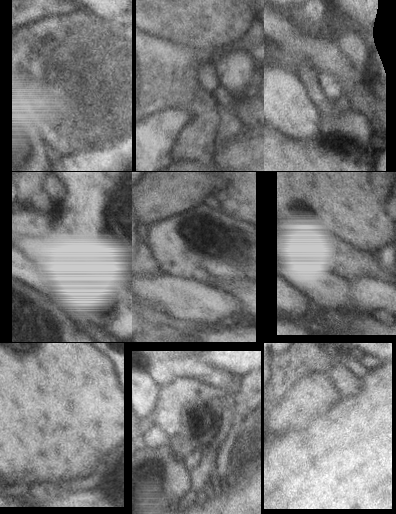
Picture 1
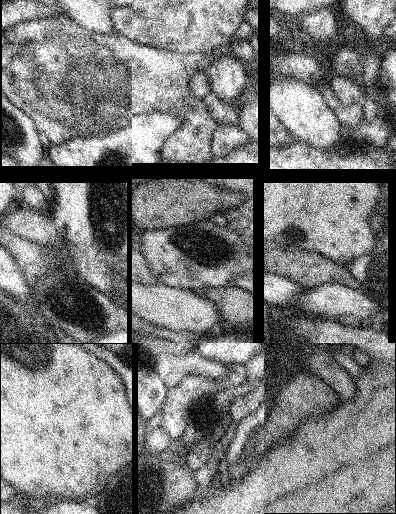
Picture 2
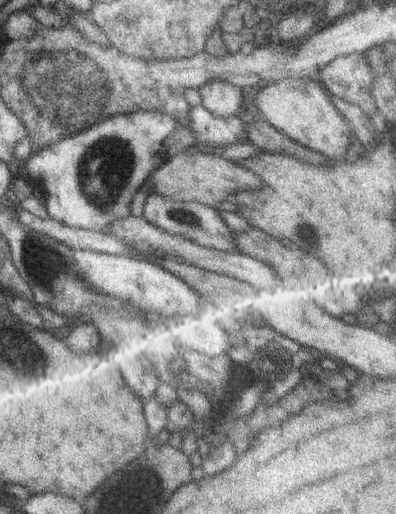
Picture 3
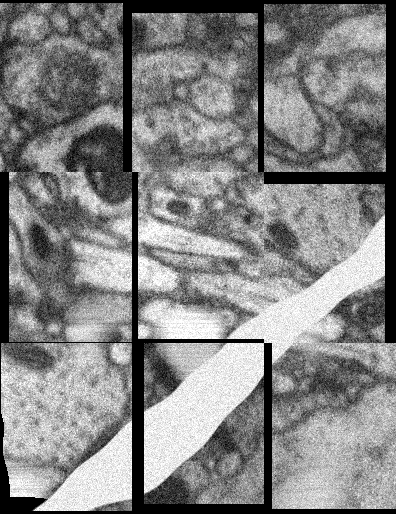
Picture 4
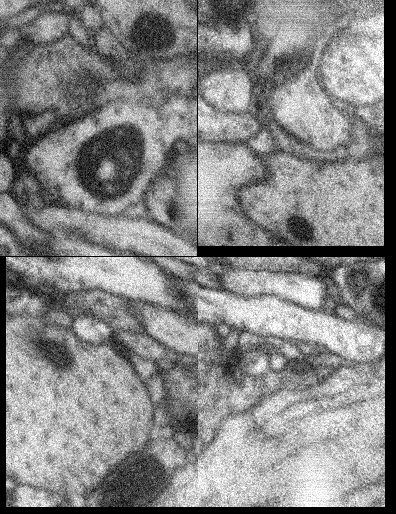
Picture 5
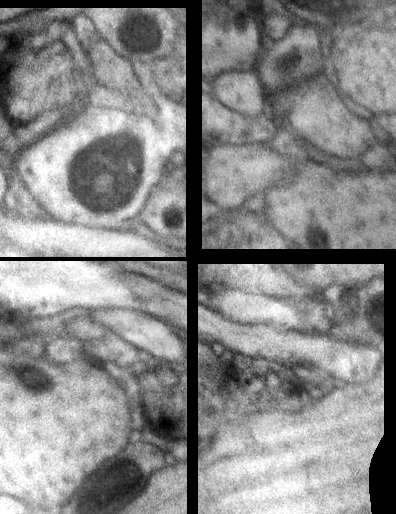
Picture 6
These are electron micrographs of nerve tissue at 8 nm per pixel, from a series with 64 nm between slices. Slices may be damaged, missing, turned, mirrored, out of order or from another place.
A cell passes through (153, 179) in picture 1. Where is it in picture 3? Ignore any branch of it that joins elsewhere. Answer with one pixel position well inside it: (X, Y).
(189, 179)

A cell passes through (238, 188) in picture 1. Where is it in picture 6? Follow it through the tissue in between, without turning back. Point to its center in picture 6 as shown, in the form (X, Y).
(362, 221)

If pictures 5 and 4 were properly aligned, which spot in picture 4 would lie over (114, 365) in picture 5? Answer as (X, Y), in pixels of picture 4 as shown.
(93, 356)

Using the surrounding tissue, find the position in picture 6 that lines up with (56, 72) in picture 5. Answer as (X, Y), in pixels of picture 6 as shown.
(48, 80)

